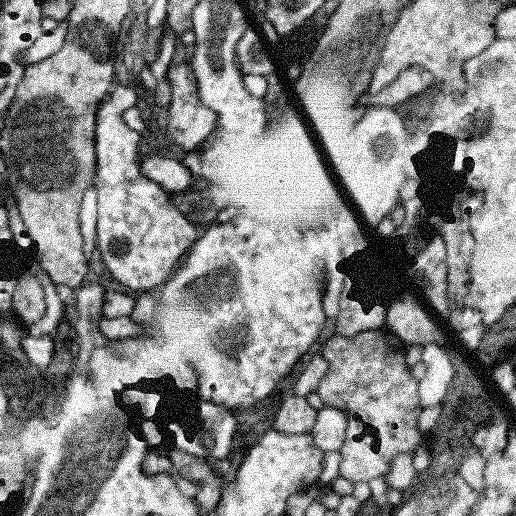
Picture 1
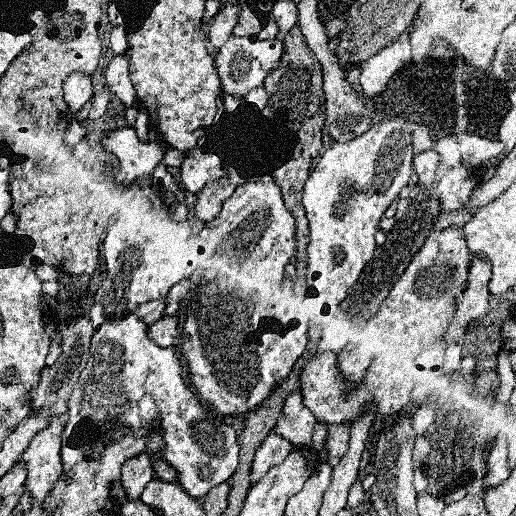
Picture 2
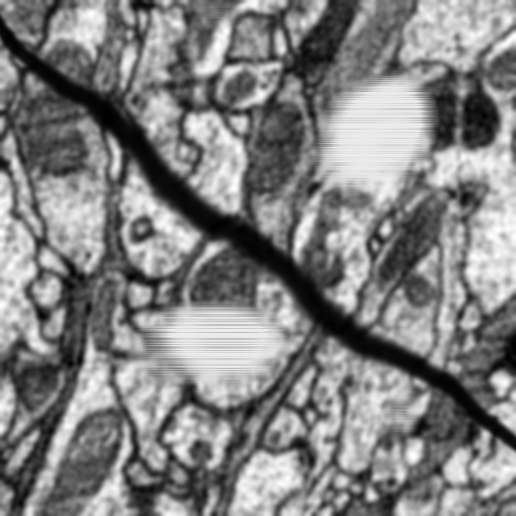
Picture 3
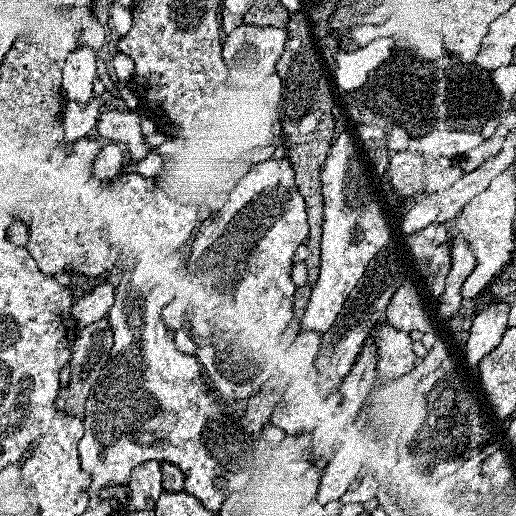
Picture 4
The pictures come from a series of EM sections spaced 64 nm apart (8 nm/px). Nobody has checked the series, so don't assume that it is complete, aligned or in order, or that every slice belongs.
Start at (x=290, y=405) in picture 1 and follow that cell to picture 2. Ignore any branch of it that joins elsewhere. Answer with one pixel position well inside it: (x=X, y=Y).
(x=273, y=451)

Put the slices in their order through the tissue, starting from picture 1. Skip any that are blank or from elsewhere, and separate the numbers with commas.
1, 3, 2, 4

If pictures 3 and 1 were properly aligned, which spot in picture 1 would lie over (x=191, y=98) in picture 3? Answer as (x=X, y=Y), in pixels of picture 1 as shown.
(x=212, y=65)

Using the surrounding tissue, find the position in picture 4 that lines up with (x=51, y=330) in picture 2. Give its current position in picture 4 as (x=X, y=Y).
(x=67, y=336)

